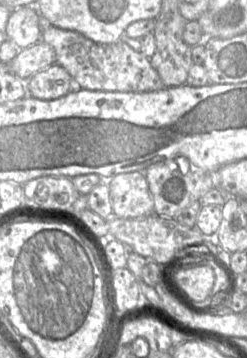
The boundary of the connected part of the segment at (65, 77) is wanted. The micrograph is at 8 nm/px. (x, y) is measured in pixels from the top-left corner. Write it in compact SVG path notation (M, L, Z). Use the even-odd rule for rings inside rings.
M59 64L40 70L28 79L31 97L53 100L69 93L71 76Z

